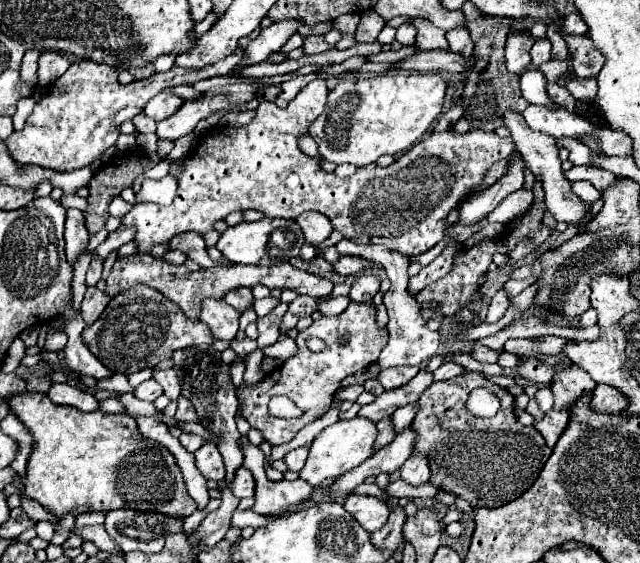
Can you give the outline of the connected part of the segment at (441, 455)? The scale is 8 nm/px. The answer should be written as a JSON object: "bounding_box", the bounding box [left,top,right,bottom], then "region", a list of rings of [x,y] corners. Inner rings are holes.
{"bounding_box":[412,370,552,508],"region":[[[464,370],[464,374],[446,382],[432,382],[418,398],[418,412],[414,416],[412,430],[418,434],[414,440],[414,452],[422,454],[430,464],[430,472],[432,472],[430,484],[448,494],[464,498],[472,508],[482,508],[482,506],[498,508],[522,496],[536,482],[542,466],[552,454],[552,450],[546,446],[544,438],[536,428],[526,428],[518,422],[514,414],[514,396],[506,388],[490,382],[486,374],[474,372],[474,370]],[[478,386],[488,388],[488,392],[496,394],[502,402],[500,410],[492,416],[492,420],[476,418],[466,408],[468,392]]]}

